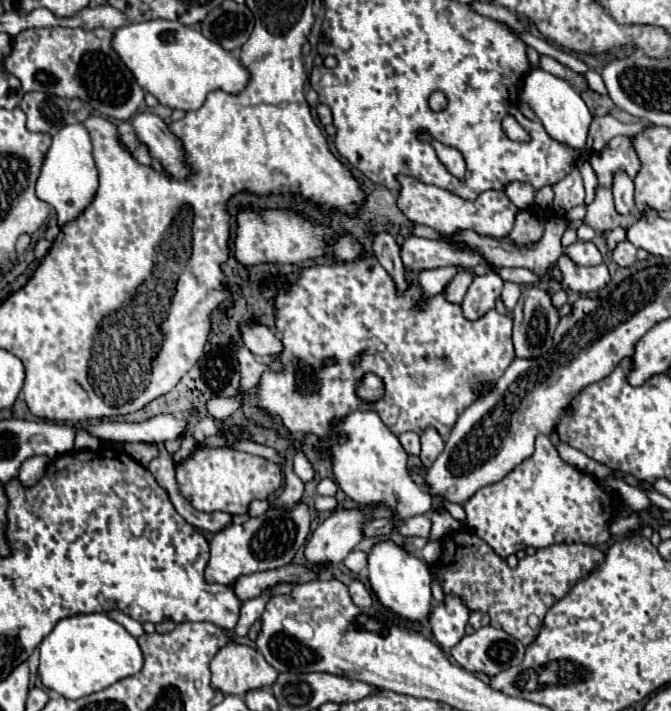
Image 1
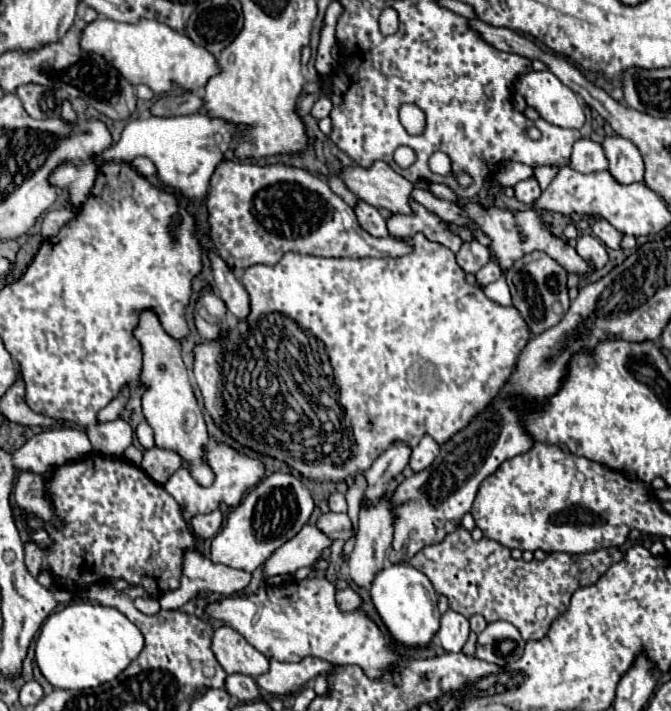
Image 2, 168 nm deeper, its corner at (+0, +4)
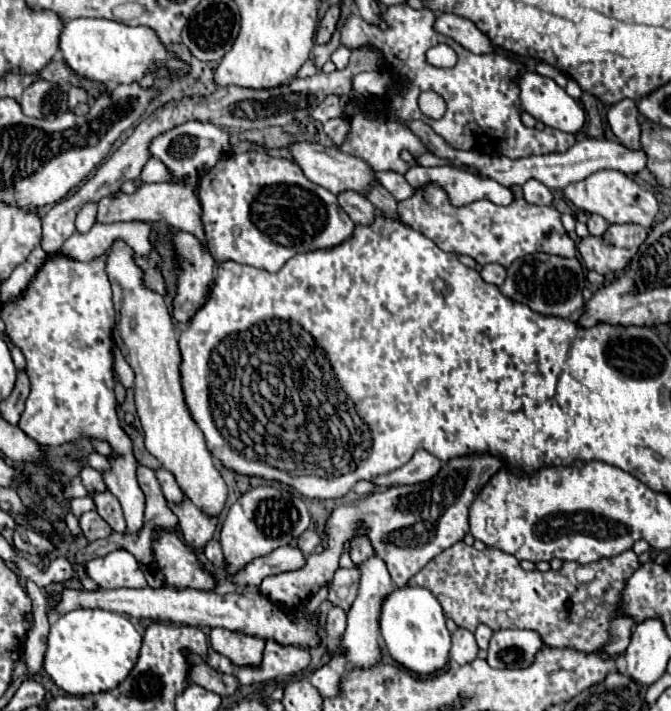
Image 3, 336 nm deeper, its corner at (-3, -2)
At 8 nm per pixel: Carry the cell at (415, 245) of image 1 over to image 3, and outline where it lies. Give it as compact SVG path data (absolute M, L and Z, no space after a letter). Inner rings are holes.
M259 151L223 155L215 167L199 177L199 203L205 241L215 261L237 261L269 273L277 273L295 253L339 245L349 239L349 233L353 233L355 227L349 215L337 205L337 197L319 185L313 185L293 161Z

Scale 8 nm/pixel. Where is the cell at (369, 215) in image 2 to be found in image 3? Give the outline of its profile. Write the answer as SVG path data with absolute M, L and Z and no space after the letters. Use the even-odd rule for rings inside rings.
M341 191L337 195L337 201L339 201L341 209L357 225L369 225L375 217L375 207L363 195L359 195L357 191Z

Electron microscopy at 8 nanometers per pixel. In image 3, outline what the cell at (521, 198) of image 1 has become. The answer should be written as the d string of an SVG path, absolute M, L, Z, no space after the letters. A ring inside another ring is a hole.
M529 179L525 185L523 185L523 193L525 193L525 199L533 205L551 205L553 203L553 193L551 189L547 189L541 181L537 179Z

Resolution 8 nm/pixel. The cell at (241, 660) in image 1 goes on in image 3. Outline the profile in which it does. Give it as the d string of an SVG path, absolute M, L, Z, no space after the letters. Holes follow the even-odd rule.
M215 627L211 629L209 641L217 653L229 657L237 667L261 663L261 649L265 647L265 641L259 637Z

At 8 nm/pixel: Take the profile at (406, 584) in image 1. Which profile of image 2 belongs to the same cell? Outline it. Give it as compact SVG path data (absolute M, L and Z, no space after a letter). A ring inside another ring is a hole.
M394 563L392 567L384 567L382 571L378 571L370 587L370 597L384 625L388 627L388 631L398 643L404 643L408 647L422 647L428 645L430 639L436 635L440 627L436 591L430 579L422 571L414 569L412 565Z

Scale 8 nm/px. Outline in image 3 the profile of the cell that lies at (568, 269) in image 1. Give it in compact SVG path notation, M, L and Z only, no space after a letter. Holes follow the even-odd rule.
M427 183L423 189L397 203L397 217L411 229L423 233L439 249L455 255L469 255L479 265L499 263L509 267L517 257L525 253L553 253L559 257L575 257L577 247L569 233L561 225L561 215L555 207L531 205L523 199L521 185L509 187L513 193L511 205L495 205L489 199L479 199L463 207L455 207L447 191L437 183Z

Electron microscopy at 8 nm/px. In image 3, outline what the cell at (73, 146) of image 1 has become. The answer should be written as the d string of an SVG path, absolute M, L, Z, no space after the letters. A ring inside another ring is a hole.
M71 87L69 89L69 107L75 107L81 101L87 103L89 101L89 93L83 87Z

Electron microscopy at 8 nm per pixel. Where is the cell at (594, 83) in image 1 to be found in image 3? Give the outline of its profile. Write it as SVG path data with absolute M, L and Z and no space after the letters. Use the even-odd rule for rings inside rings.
M623 99L617 105L613 105L607 113L607 121L609 121L609 127L613 129L615 137L623 145L629 145L629 149L639 147L641 121L639 121L637 103L633 99Z

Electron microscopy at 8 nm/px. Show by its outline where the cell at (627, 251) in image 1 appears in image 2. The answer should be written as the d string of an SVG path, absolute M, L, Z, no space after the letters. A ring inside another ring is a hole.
M596 219L592 225L594 235L608 247L608 249L622 249L622 233L616 231L610 223L606 223L606 219Z

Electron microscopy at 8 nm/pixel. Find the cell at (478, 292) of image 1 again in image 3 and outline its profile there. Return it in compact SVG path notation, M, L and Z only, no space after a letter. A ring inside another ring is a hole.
M489 263L489 265L483 267L481 277L483 277L487 283L503 285L503 281L505 281L505 267L499 265L499 263Z

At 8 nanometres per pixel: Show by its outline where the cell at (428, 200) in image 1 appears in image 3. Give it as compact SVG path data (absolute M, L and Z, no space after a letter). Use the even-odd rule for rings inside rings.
M299 141L299 143L291 143L287 145L287 151L291 153L295 165L303 171L303 175L329 189L331 193L341 193L345 189L351 189L351 191L357 191L357 193L367 193L369 191L369 185L373 183L373 169L369 169L369 165L365 165L365 161L353 157L353 155L347 155L343 153L339 147L325 147L321 143L311 143L311 141Z

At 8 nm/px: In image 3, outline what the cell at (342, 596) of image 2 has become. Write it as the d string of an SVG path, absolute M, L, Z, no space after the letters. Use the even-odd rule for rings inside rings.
M331 607L331 611L327 613L327 621L325 621L325 635L327 637L333 637L333 639L339 639L345 631L345 611L343 609L337 609L337 607Z

